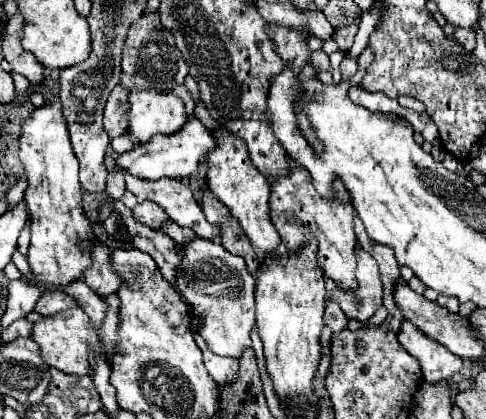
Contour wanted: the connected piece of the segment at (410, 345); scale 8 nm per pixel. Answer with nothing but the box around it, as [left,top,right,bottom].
[398,321,462,383]

